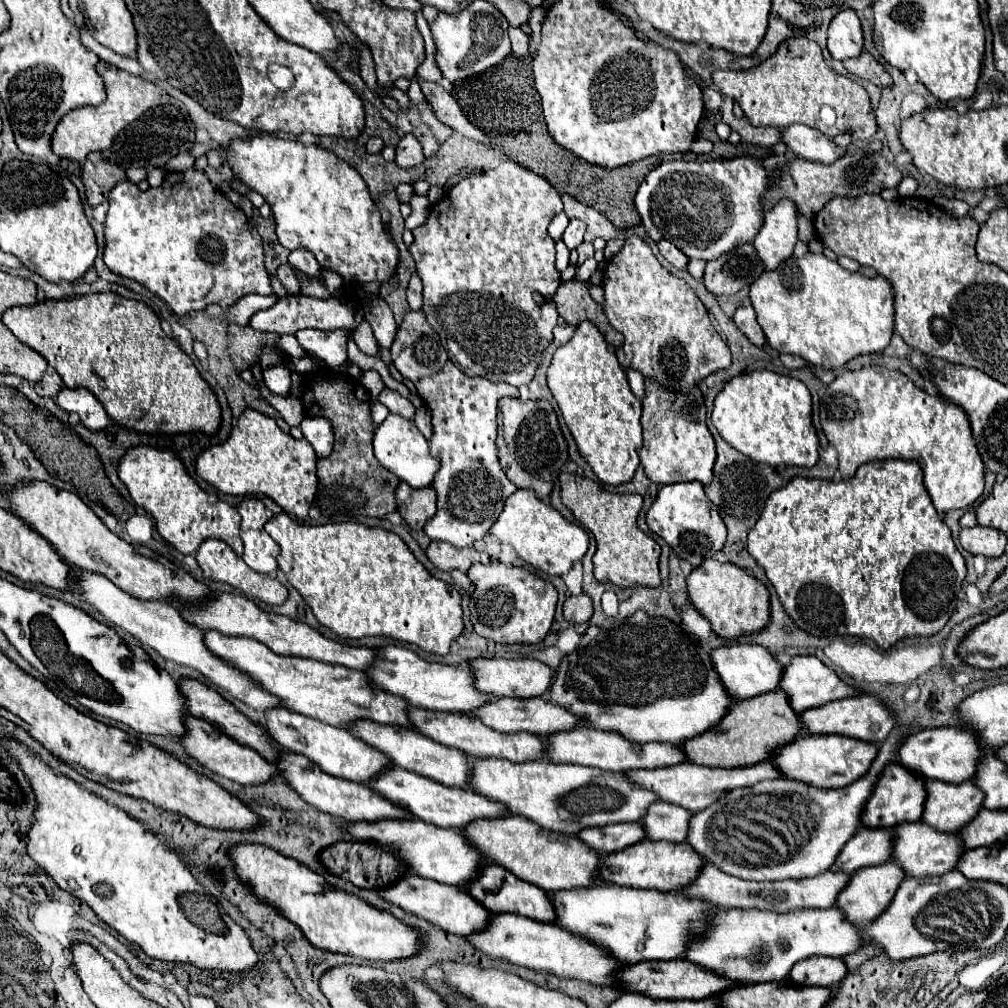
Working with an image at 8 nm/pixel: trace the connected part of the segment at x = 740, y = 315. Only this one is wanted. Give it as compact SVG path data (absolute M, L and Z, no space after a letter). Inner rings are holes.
M745 303L741 307L737 307L735 315L733 315L733 321L735 325L739 327L739 331L757 347L763 347L765 343L765 333L763 329L759 327L757 323L757 315L755 315L755 309L751 303Z

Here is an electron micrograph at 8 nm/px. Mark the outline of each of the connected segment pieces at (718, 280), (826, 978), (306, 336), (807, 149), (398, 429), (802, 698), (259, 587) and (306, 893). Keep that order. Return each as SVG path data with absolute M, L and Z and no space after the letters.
M751 243L735 247L721 255L721 259L709 261L705 267L705 287L713 295L733 295L765 271L763 261L757 259L757 251Z
M809 957L795 963L789 979L795 985L811 985L811 987L837 987L841 979L847 975L847 967L841 959L833 957Z
M307 328L297 331L295 337L307 353L315 353L331 367L339 367L347 361L347 351L345 351L345 343L349 337L347 331L337 331L337 329L324 331Z
M791 125L787 129L781 131L783 137L781 141L787 143L787 147L803 159L809 161L817 161L817 163L833 163L839 157L847 155L851 149L843 149L839 145L833 143L833 139L829 139L827 135L823 135L817 129L809 129L805 125Z
M389 415L377 429L373 437L373 447L375 447L375 457L393 475L397 475L401 481L411 485L413 489L419 487L429 487L433 481L433 475L439 467L439 463L429 455L429 443L423 437L423 433L415 427L413 421L401 419L399 415Z
M793 657L787 667L783 667L783 675L779 681L779 691L783 691L789 699L789 705L795 713L801 713L809 707L821 707L835 699L845 699L857 695L851 687L847 687L829 667L825 667L817 657Z
M207 539L201 543L201 547L197 549L197 563L199 567L203 569L203 577L205 579L211 579L211 581L223 581L223 583L229 583L233 585L235 589L239 589L241 593L253 597L253 599L259 599L263 603L269 603L269 605L281 605L285 603L287 599L287 589L277 581L277 579L271 579L269 575L263 575L263 573L255 573L253 569L249 569L245 565L245 561L235 555L223 541L219 539Z
M235 843L229 847L227 857L235 865L237 879L257 897L257 901L273 907L279 915L295 923L313 947L367 961L393 961L417 953L419 933L415 929L385 911L373 909L355 895L331 889L323 877L303 863L261 843Z

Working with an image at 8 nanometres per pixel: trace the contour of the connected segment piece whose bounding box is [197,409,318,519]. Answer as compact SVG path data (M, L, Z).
M245 409L229 439L213 445L197 459L197 475L227 495L265 495L295 519L305 519L315 497L317 455L305 443L283 433L271 417Z

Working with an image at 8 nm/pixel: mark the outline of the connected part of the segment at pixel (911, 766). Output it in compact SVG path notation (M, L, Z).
M935 727L907 735L905 741L899 743L897 755L901 767L917 777L937 779L945 783L963 783L969 779L969 775L973 775L973 763L977 763L977 759L983 755L983 749L979 747L973 731L961 727Z

